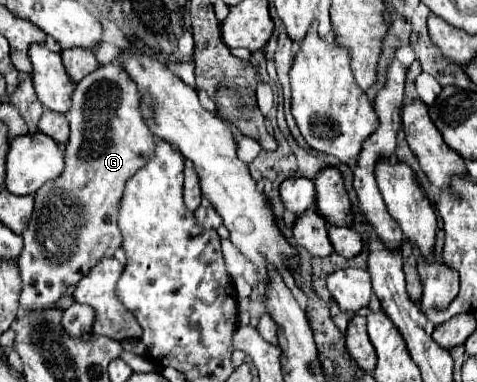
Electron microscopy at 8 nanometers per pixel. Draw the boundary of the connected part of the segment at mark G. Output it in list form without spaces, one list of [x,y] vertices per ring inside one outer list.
[[[120,61],[100,65],[96,71],[86,75],[76,83],[72,97],[72,109],[68,113],[70,121],[70,141],[64,149],[64,169],[62,175],[46,185],[42,185],[34,195],[32,219],[22,233],[22,255],[18,257],[18,267],[22,273],[22,295],[20,307],[52,307],[66,293],[68,285],[76,285],[100,259],[112,257],[122,245],[122,233],[118,229],[116,217],[120,211],[120,201],[124,195],[126,181],[146,165],[154,155],[154,135],[142,117],[140,95],[136,83],[124,71]]]

